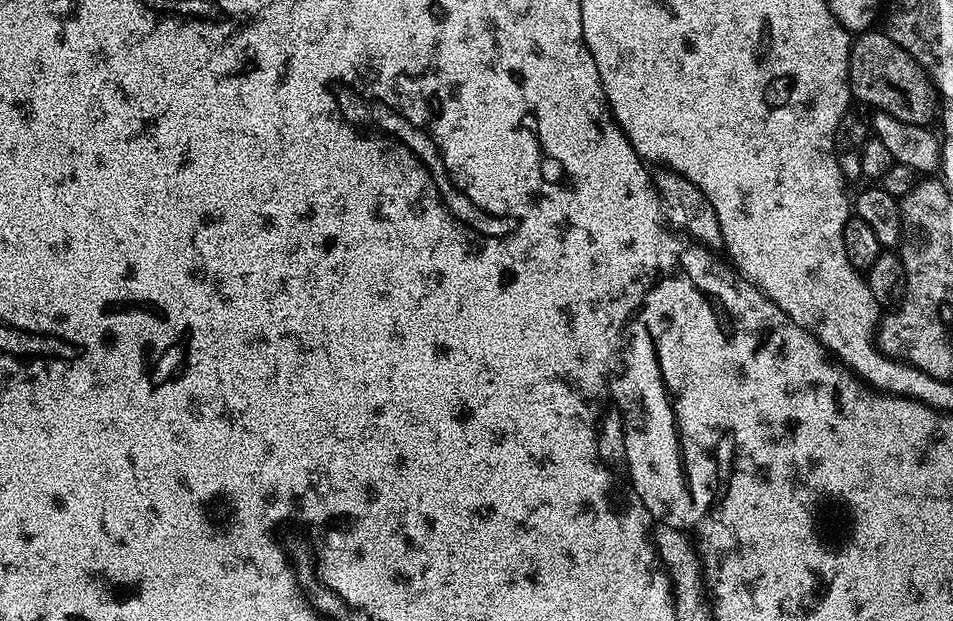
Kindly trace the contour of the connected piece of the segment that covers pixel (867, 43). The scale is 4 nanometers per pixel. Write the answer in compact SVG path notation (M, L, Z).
M861 31L857 35L860 37L855 37L852 40L852 49L850 50L850 58L848 59L848 87L852 89L852 100L856 102L861 100L862 103L869 104L869 109L885 112L902 122L927 125L934 108L932 102L934 85L932 81L929 80L927 72L920 67L920 63L910 54L906 54L906 50L902 50L898 46L898 42L894 42L888 37L887 31L876 31Z

